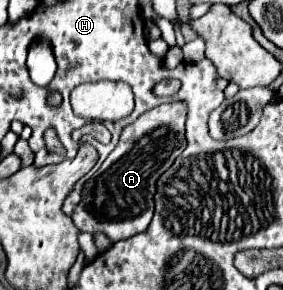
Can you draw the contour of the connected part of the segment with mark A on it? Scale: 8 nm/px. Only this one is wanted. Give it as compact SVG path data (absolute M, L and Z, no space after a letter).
M171 102L147 110L133 124L123 128L119 144L89 182L93 198L83 198L71 214L81 232L103 232L111 242L119 242L143 232L149 226L153 216L155 182L187 146L185 116L187 106L183 102Z

